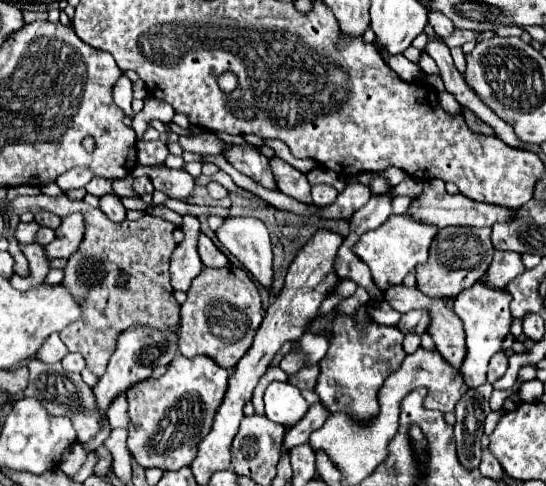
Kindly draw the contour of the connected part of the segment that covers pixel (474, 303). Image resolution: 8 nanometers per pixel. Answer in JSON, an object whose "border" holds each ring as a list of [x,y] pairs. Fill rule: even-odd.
{"border":[[[477,281],[469,289],[463,289],[455,297],[453,309],[459,315],[459,319],[463,321],[465,335],[467,335],[467,357],[459,371],[463,375],[465,385],[471,389],[485,383],[487,363],[497,351],[501,351],[501,343],[503,343],[505,335],[509,333],[509,325],[513,319],[509,313],[509,303],[511,303],[511,297],[509,297],[509,293],[505,293],[505,287],[489,289],[489,285],[481,285],[481,281]]]}

